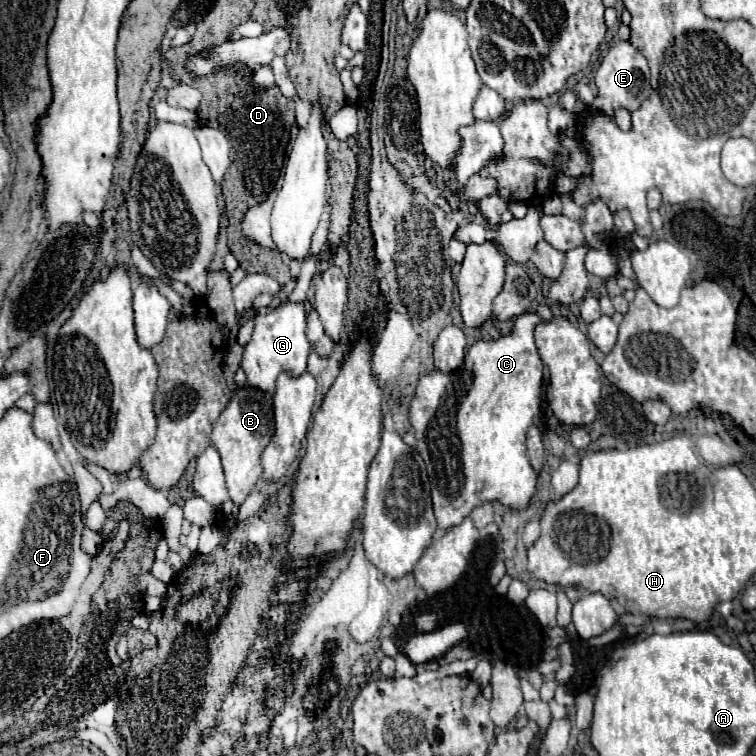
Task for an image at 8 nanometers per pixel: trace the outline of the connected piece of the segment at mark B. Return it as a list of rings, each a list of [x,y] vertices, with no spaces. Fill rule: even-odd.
[[[246,386],[246,388],[238,388],[232,394],[230,404],[214,424],[212,444],[220,452],[224,474],[226,474],[226,488],[228,488],[230,500],[236,506],[240,506],[246,500],[246,496],[250,494],[250,490],[260,478],[260,452],[266,448],[274,432],[272,416],[274,416],[272,396],[258,388]]]

